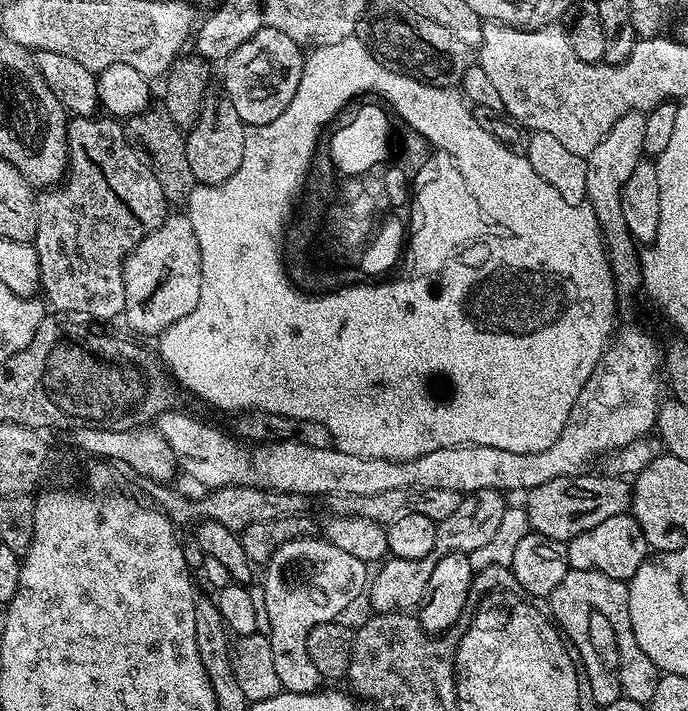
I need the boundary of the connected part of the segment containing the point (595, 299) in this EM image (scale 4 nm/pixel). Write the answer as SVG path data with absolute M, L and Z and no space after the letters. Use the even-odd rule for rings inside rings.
M360 38L334 42L334 46L313 48L305 55L302 78L294 98L290 98L290 106L277 112L274 122L257 124L247 129L246 146L242 146L242 166L238 166L238 170L226 182L197 184L187 198L186 214L190 218L190 226L194 226L194 238L198 238L198 250L202 258L202 294L200 307L176 323L176 332L170 334L168 328L159 337L158 342L166 342L168 338L168 348L158 348L161 357L172 352L172 358L182 356L180 360L186 360L173 367L180 368L180 372L170 372L171 377L176 384L192 388L194 395L205 396L209 405L216 400L228 400L228 394L234 392L236 386L238 407L241 410L287 415L291 420L322 422L331 443L346 454L382 460L416 460L419 456L430 454L432 450L463 444L494 446L498 450L514 450L514 454L546 450L558 442L558 434L562 434L562 426L566 426L582 386L586 386L617 327L616 283L612 277L612 268L608 265L608 254L604 237L600 235L598 218L591 204L566 202L566 198L562 198L562 194L558 194L558 190L554 190L554 186L550 186L550 182L546 182L546 178L542 178L538 170L530 166L527 156L514 154L506 145L499 144L494 134L486 134L486 130L478 126L475 111L455 87L439 88L423 80L415 80L413 76L406 76L395 68L387 68ZM360 88L380 88L380 92L384 92L384 96L388 96L388 100L392 100L392 104L396 104L396 108L400 108L400 112L404 112L404 116L408 116L408 120L420 128L420 132L428 132L436 144L444 144L444 148L448 148L448 152L460 160L460 168L464 168L464 172L472 172L472 192L480 192L480 204L484 204L492 216L500 212L500 220L504 220L504 224L516 232L516 244L524 248L524 268L512 268L512 272L488 272L488 268L480 268L480 272L448 272L440 284L416 284L416 296L412 296L412 284L396 284L396 288L360 288L360 292L344 292L344 296L328 296L328 300L304 300L304 296L296 296L296 292L284 284L284 276L280 276L280 260L276 260L276 244L272 244L272 240L280 236L280 224L284 224L288 200L292 200L292 192L296 192L296 184L300 184L300 176L304 176L304 164L308 164L308 152L312 152L316 128L320 128L320 124L332 116L332 108L336 108L336 104L340 104L348 92L360 92ZM224 332L228 332L228 340L232 340L228 348L236 352L236 356L228 356L228 368L224 368L224 364L212 364L212 368L196 368L196 364L188 364L188 360L208 360L208 352L204 352L204 348L212 348L212 352L216 352L216 348L224 348Z

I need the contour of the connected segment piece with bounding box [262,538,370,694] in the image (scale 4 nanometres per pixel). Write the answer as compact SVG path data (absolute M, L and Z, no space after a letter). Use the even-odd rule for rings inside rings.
M297 538L287 540L268 560L263 569L262 585L265 590L266 613L269 628L270 654L274 654L274 666L285 692L318 692L322 677L318 674L310 654L306 654L306 638L314 626L343 617L343 612L365 595L370 583L369 565L363 560L338 550L325 538Z

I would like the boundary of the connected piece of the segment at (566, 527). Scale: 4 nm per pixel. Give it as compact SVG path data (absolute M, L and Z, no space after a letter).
M619 474L592 475L554 478L527 493L528 501L523 501L522 507L528 515L529 529L546 538L567 542L598 526L598 522L606 522L606 518L625 515L632 507L632 484Z

